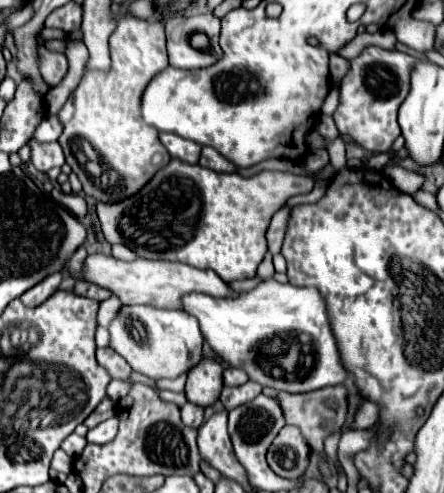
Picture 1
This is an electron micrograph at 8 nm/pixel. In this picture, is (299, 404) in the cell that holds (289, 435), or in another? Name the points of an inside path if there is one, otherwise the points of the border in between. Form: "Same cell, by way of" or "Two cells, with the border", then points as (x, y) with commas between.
Two cells, with the border (286, 424), (296, 425), (301, 430), (301, 433), (305, 436), (307, 443), (309, 443), (313, 451)

